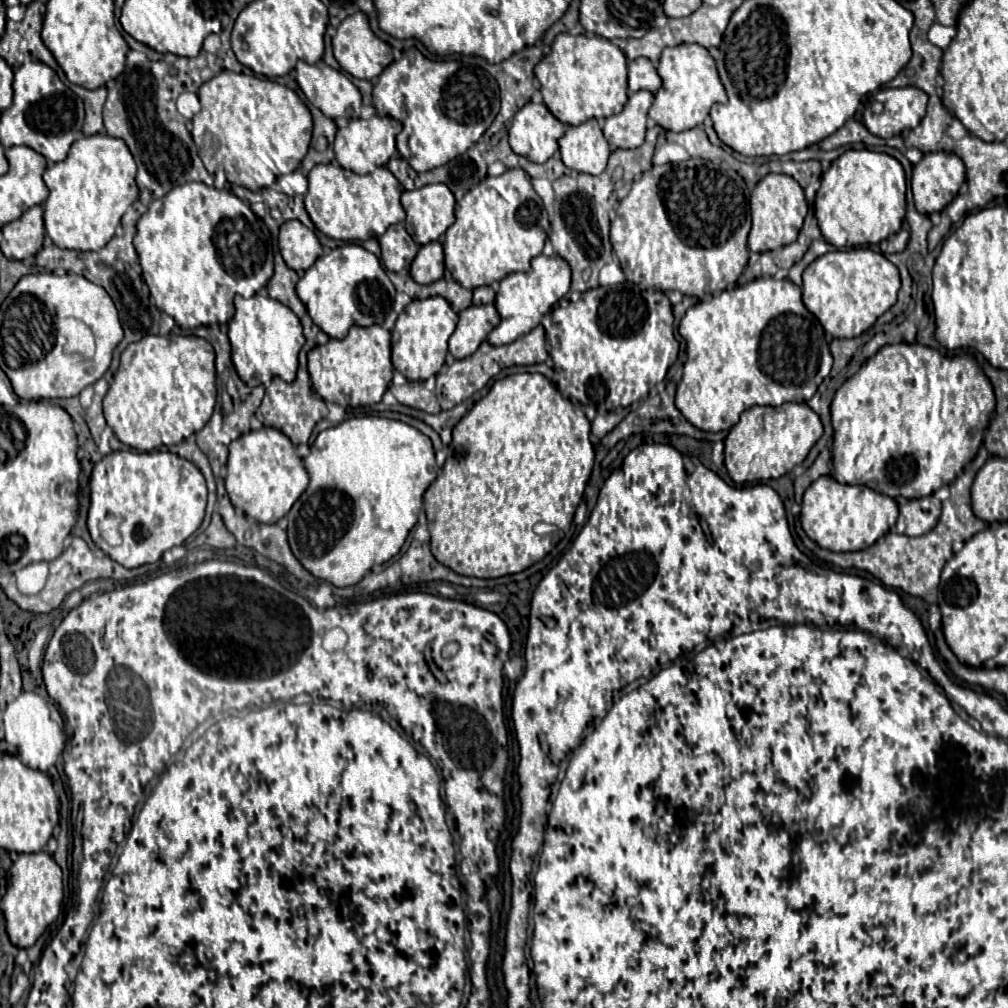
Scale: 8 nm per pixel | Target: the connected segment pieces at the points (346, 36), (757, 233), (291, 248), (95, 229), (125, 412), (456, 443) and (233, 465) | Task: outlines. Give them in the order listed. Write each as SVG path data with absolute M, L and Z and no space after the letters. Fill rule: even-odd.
M356 12L356 16L348 16L348 20L340 24L340 28L336 30L336 36L332 38L332 48L340 68L350 76L362 78L362 80L376 80L384 72L384 68L390 66L394 60L392 48L372 34L368 26L368 18L362 12Z
M768 174L762 178L750 194L752 210L752 230L748 235L748 248L755 253L762 253L792 244L798 238L804 216L808 212L808 202L804 190L792 176L786 174Z
M288 220L280 226L278 244L284 262L296 272L308 270L316 258L322 256L322 246L316 234L300 224L300 220Z
M94 134L76 140L60 164L50 164L44 182L50 196L44 202L46 234L58 248L66 250L102 250L116 234L120 218L130 204L138 200L136 162L122 138Z
M144 336L122 352L120 368L104 396L104 418L116 438L140 452L172 446L198 432L216 404L214 348L198 336Z
M512 374L512 376L500 378L494 382L492 390L480 402L476 402L474 408L454 426L454 438L448 446L448 460L442 468L442 474L428 486L428 490L424 494L424 510L426 510L426 518L428 518L430 548L432 548L434 558L440 564L452 568L456 574L462 574L462 576L500 578L500 576L516 574L516 572L530 568L532 564L540 562L552 550L552 546L554 546L552 534L555 531L558 536L562 536L570 529L576 506L584 494L584 488L586 488L586 482L590 478L592 464L594 464L594 448L590 441L591 422L581 410L568 398L564 398L558 392L558 388L542 374Z
M276 428L252 430L230 444L226 492L234 508L240 508L256 522L274 524L286 516L292 504L308 486L308 472L294 444Z

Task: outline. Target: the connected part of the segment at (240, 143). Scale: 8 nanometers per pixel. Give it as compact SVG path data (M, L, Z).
M222 70L218 76L204 82L198 90L198 98L202 104L204 116L196 116L192 120L192 136L198 146L200 158L208 172L224 170L230 184L244 186L252 192L260 188L270 188L276 180L276 174L290 174L294 172L302 158L310 148L312 138L312 114L306 104L298 98L298 94L276 81L266 78L257 78L256 75L228 72Z

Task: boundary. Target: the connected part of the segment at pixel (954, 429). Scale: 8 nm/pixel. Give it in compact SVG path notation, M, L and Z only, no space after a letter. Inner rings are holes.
M890 344L884 346L876 356L868 358L862 368L848 378L834 394L834 400L831 403L831 423L834 428L834 446L832 446L832 463L833 476L841 484L864 484L880 494L886 494L890 498L924 498L934 494L936 490L940 490L942 486L948 486L956 474L962 472L962 468L976 456L984 432L992 420L992 416L996 416L996 396L992 392L992 382L988 380L988 376L984 374L980 362L972 356L972 354L960 354L960 356L942 356L938 350L930 348L930 346L920 346L920 344Z

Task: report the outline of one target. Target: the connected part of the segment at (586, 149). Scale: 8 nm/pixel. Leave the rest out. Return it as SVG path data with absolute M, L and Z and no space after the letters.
M594 118L578 126L568 126L558 144L562 162L568 168L584 174L602 174L612 152L598 120Z

